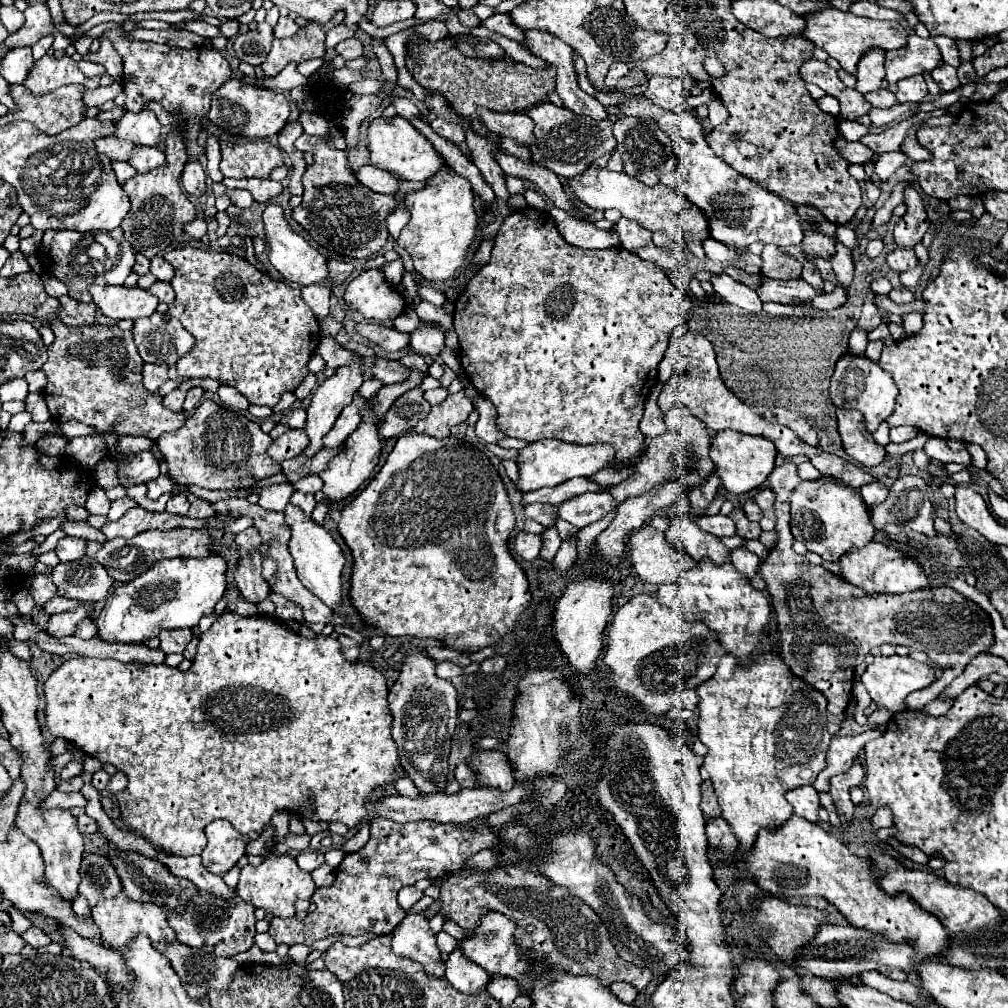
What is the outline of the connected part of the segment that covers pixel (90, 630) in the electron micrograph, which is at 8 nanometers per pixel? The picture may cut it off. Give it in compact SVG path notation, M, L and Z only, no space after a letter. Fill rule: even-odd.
M87 617L85 621L81 621L81 625L77 625L75 635L81 637L81 639L91 639L91 637L95 637L95 635L97 635L97 627L95 627L93 619Z

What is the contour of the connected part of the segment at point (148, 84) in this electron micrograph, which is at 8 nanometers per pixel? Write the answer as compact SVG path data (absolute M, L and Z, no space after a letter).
M121 29L105 31L103 37L111 41L111 45L121 55L125 65L123 91L127 95L125 99L127 111L143 111L143 103L153 99L161 103L167 111L179 109L185 119L197 117L203 125L213 91L217 91L225 81L231 79L229 63L217 49L195 47L185 51L171 45L135 41L135 39L129 39L127 33Z

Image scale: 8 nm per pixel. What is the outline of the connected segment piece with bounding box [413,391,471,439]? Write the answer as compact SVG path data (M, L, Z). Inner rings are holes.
M459 391L455 395L449 395L441 405L431 407L429 415L425 419L421 419L413 427L413 431L443 439L443 437L449 437L449 427L465 423L469 413L471 413L469 399L467 399L465 391Z

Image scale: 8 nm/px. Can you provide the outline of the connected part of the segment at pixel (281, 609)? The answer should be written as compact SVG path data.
M273 593L269 595L269 599L275 603L277 607L277 617L283 619L283 621L297 621L297 623L303 623L303 617L301 617L301 609L297 609L297 605L291 605L291 601L285 601L285 597L281 597L279 593Z

